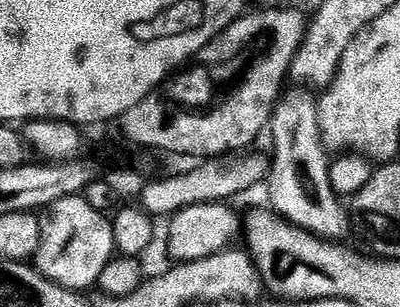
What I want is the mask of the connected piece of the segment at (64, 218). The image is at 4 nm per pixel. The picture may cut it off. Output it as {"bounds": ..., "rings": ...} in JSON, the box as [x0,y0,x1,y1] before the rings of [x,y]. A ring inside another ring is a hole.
{"bounds":[33,196,115,291],"rings":[[[85,196],[65,197],[41,214],[40,247],[33,264],[49,281],[65,289],[86,291],[97,286],[108,263],[115,260],[114,226],[109,216],[94,210]]]}

